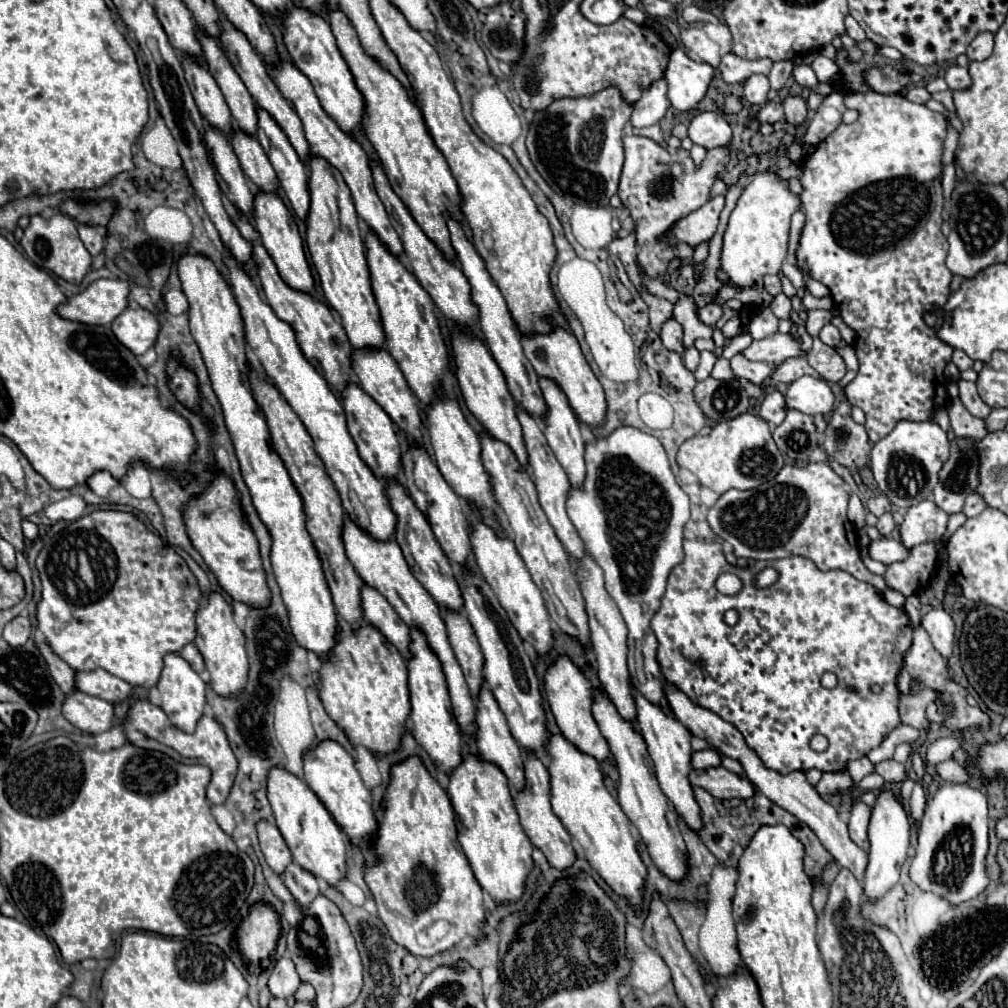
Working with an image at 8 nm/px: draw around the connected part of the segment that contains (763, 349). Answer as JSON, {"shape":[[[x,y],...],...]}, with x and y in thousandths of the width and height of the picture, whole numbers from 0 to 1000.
{"shape":[[[770,330],[766,334],[758,334],[754,338],[746,338],[744,344],[736,348],[736,352],[744,358],[760,358],[760,360],[776,360],[782,354],[796,354],[800,352],[794,348],[794,340],[786,336],[786,332],[776,332]]]}

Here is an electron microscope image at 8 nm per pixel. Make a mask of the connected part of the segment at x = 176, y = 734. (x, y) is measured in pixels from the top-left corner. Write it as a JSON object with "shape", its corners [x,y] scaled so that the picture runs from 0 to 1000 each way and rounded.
{"shape":[[[137,693],[127,703],[127,709],[121,715],[121,721],[123,721],[127,737],[131,737],[135,741],[161,745],[161,747],[169,749],[171,753],[175,753],[179,757],[200,757],[200,759],[206,759],[210,763],[210,773],[206,777],[204,789],[206,789],[208,797],[222,797],[224,795],[224,791],[228,787],[228,781],[232,777],[234,765],[236,765],[236,757],[234,757],[234,751],[232,751],[232,747],[228,743],[228,737],[226,737],[222,721],[212,711],[200,709],[192,729],[187,729],[187,727],[179,725],[177,721],[173,721],[171,715],[167,713],[167,709],[157,699],[151,699],[147,693]]]}

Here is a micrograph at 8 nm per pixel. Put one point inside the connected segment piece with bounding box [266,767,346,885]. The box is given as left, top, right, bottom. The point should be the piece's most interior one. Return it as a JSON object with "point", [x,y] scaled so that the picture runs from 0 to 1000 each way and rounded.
{"point":[313,835]}

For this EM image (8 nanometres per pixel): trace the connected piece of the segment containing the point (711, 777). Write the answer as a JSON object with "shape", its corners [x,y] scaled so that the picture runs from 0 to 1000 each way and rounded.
{"shape":[[[718,761],[710,763],[685,763],[683,767],[687,781],[700,783],[706,791],[718,795],[718,793],[742,793],[746,785],[742,783],[742,773],[730,767],[720,765]]]}

